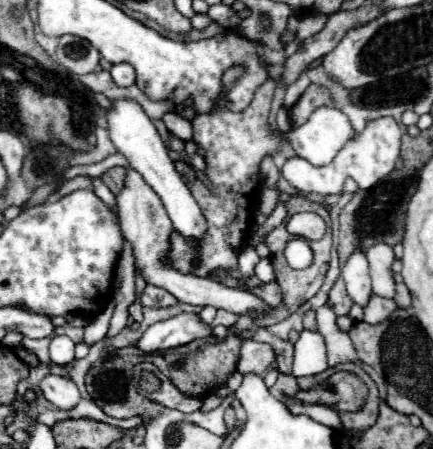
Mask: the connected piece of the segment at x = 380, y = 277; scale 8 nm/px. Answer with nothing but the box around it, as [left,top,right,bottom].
[366,242,394,298]

